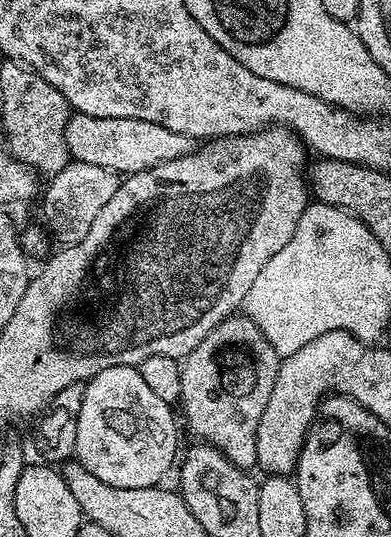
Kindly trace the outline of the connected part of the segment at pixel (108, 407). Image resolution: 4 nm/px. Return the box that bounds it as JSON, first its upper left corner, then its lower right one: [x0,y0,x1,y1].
[76,365,179,488]

